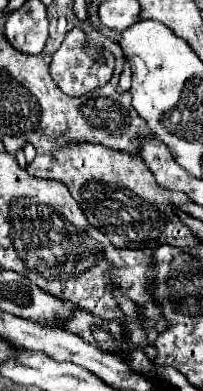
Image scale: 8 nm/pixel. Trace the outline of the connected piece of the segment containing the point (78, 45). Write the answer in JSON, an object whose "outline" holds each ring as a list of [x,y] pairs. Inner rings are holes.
{"outline":[[[72,28],[60,48],[52,54],[52,64],[50,64],[50,76],[58,84],[60,90],[64,90],[68,96],[82,96],[88,94],[100,86],[106,86],[114,74],[114,56],[110,52],[96,52],[88,56],[84,52],[84,32],[80,28]],[[98,58],[106,58],[106,64],[98,64]]]}

